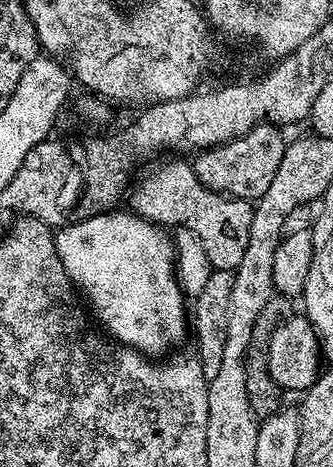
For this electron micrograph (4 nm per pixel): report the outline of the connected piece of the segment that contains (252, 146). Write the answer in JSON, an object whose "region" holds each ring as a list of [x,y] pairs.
{"region":[[[263,123],[234,141],[199,152],[191,160],[198,181],[202,181],[202,185],[206,185],[211,191],[229,195],[232,199],[260,199],[262,193],[266,193],[266,188],[274,181],[278,165],[282,165],[286,138],[284,139],[280,131],[283,130],[275,123]]]}

